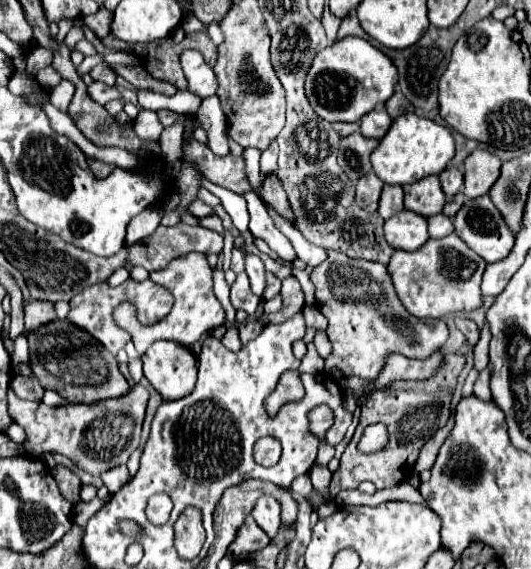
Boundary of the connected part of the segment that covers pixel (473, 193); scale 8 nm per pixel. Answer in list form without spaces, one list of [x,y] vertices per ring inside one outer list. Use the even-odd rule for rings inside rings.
[[[475,149],[467,159],[465,159],[465,197],[475,199],[485,195],[491,185],[497,181],[501,169],[501,161],[497,155],[485,151],[485,149]]]

